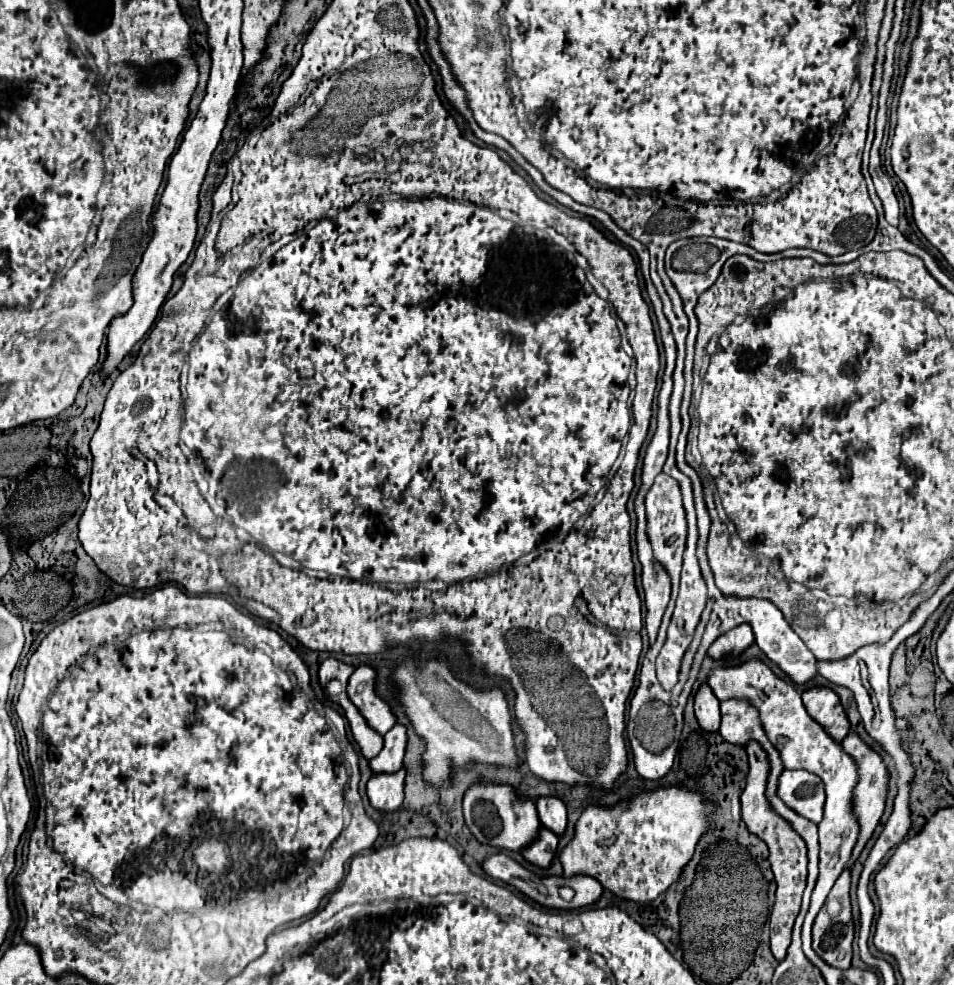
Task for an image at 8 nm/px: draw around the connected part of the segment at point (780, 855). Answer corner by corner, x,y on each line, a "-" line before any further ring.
755,740
747,742
745,750
749,754
749,774
747,774
747,788
741,794
743,822
747,824
749,832
757,834
769,846
769,862
771,862
771,870
773,870
775,882
777,882
777,898
775,898
775,904
771,910
771,952
777,960
783,960
787,954
787,948
791,944
793,922
801,910
801,896
805,890
807,862
809,862
807,846
805,846
803,838
799,838
799,834
795,834
795,830
791,830
789,822
779,818
779,814
775,814
775,810
771,810
771,806
767,806
765,790
767,790
767,778
771,772
767,752

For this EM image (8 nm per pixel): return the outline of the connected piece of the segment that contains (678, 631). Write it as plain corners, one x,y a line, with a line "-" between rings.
697,520
693,526
689,526
689,534
687,534
687,548
685,548
685,556
683,556
683,572
681,572
681,590
679,590
679,596
677,596
677,604
675,604
675,612
673,612
673,618
671,618
671,624
669,624
669,630
667,630
667,638
665,638
665,644
657,656
657,664
655,664
655,672
657,672
657,678
663,686
663,690
671,690
677,682
677,674
679,674
679,664
681,664
681,658
693,638
693,632
695,632
695,626
699,622
699,616
705,608
705,602
707,602
707,586
705,586
705,580
701,576
701,568
699,568
699,560
697,560
697,538
699,538
699,530
697,530

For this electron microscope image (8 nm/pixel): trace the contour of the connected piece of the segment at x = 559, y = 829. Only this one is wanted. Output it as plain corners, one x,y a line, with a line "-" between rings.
539,796
535,800
537,812
539,812
539,820
545,828
549,828
555,834
563,834
565,826
567,826
567,810
565,804
555,798
555,796

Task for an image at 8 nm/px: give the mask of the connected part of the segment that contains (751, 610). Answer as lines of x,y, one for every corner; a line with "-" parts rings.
717,590
717,636
727,632
729,628
749,622
755,634
755,642
759,644
759,648
767,654
769,660
773,660
775,664
779,664
779,668
791,676
793,682
797,684
805,684
809,678
813,678
817,674
815,668
815,656
811,654
811,650
803,644
803,640
793,632
793,628
785,622
783,614
779,612
779,608
765,598
727,598
725,594
719,594

